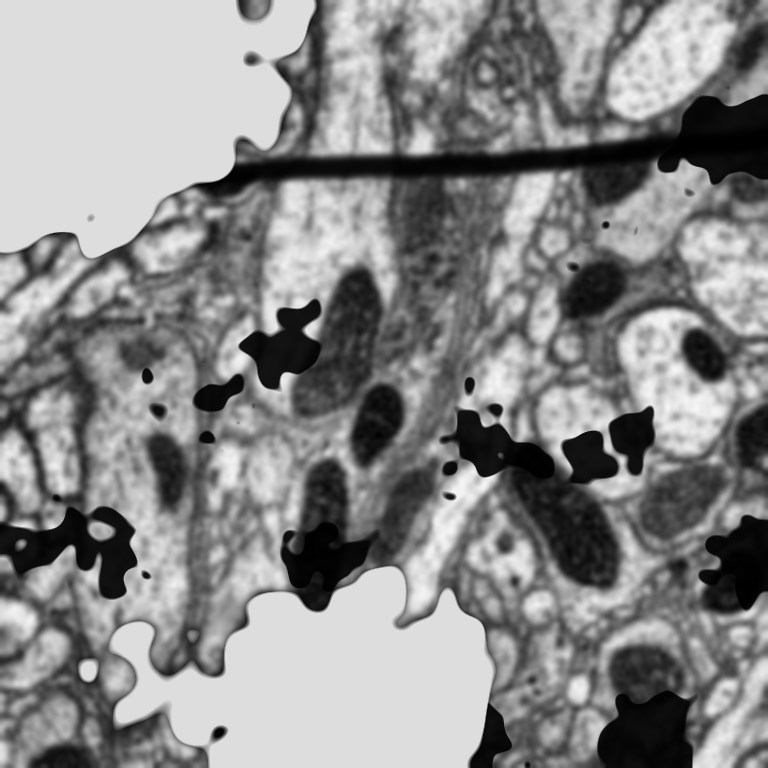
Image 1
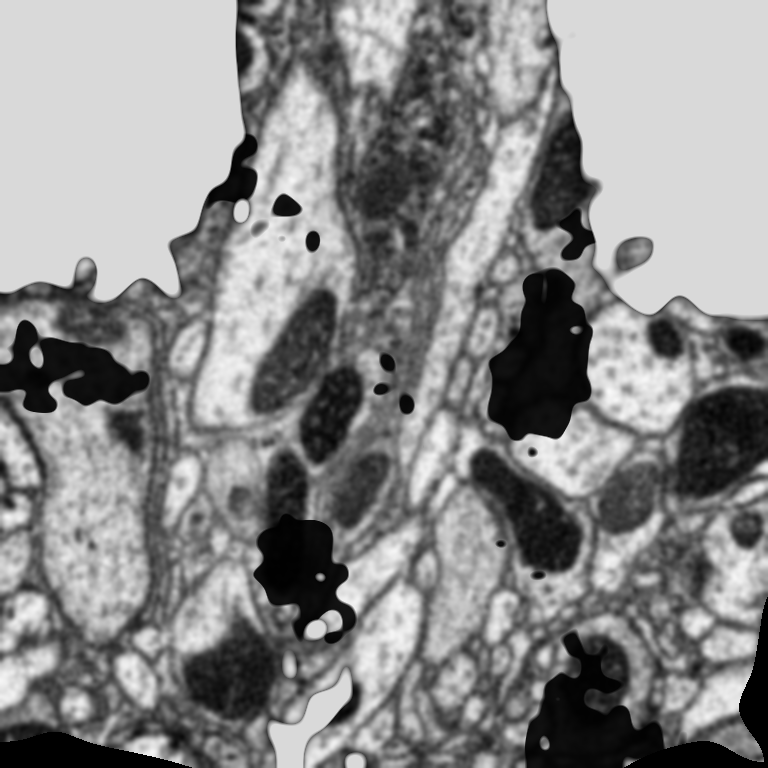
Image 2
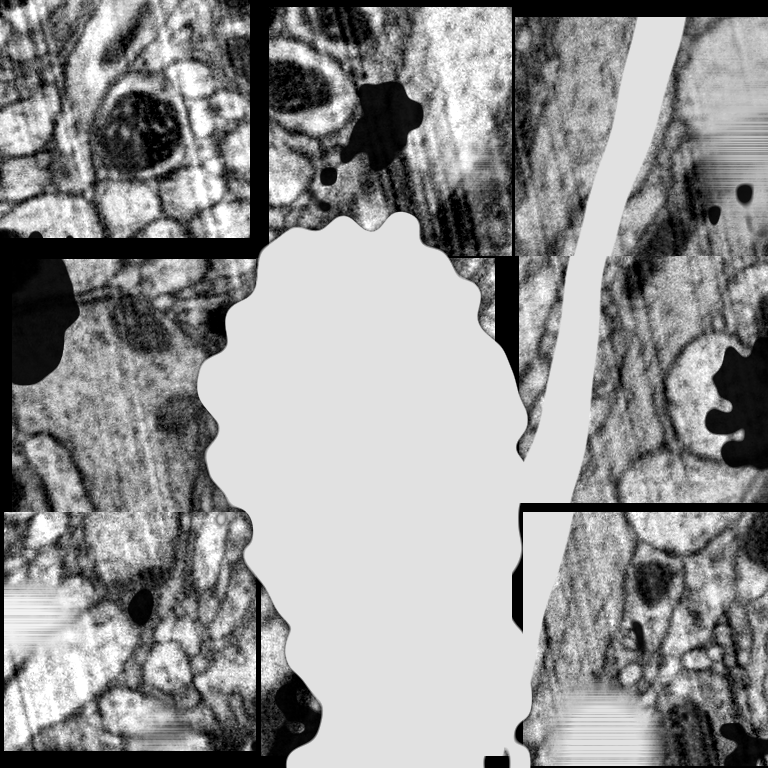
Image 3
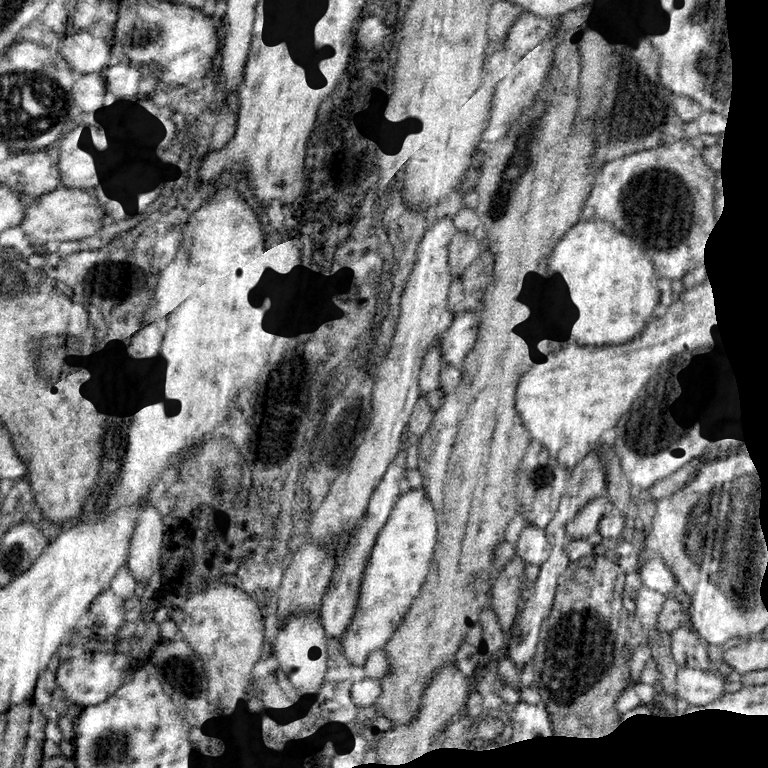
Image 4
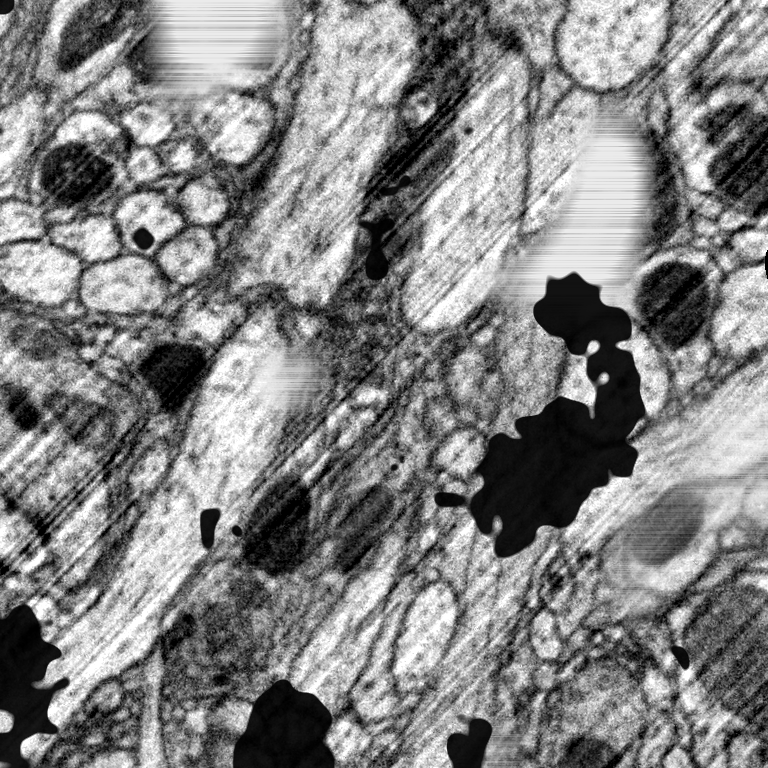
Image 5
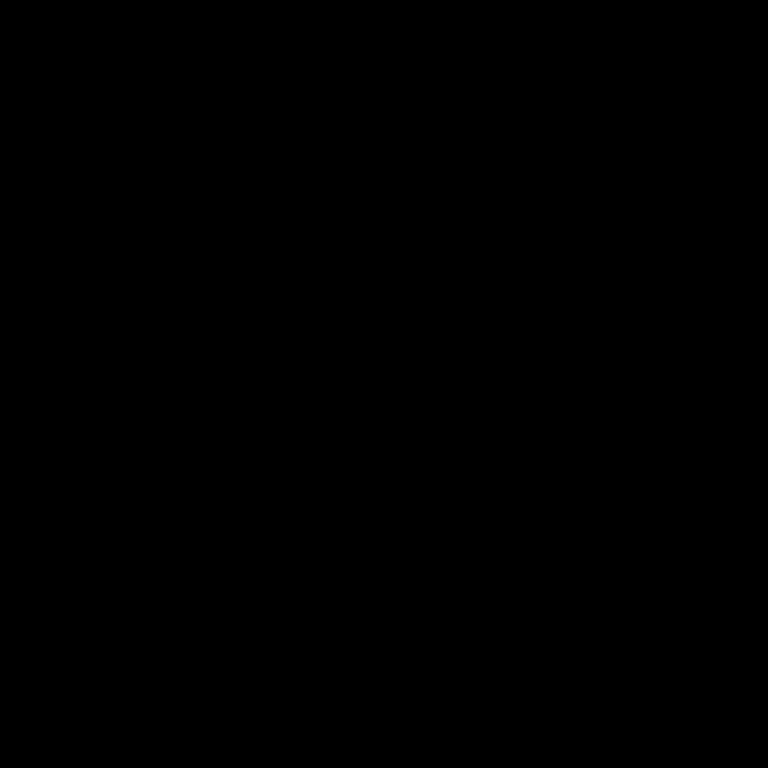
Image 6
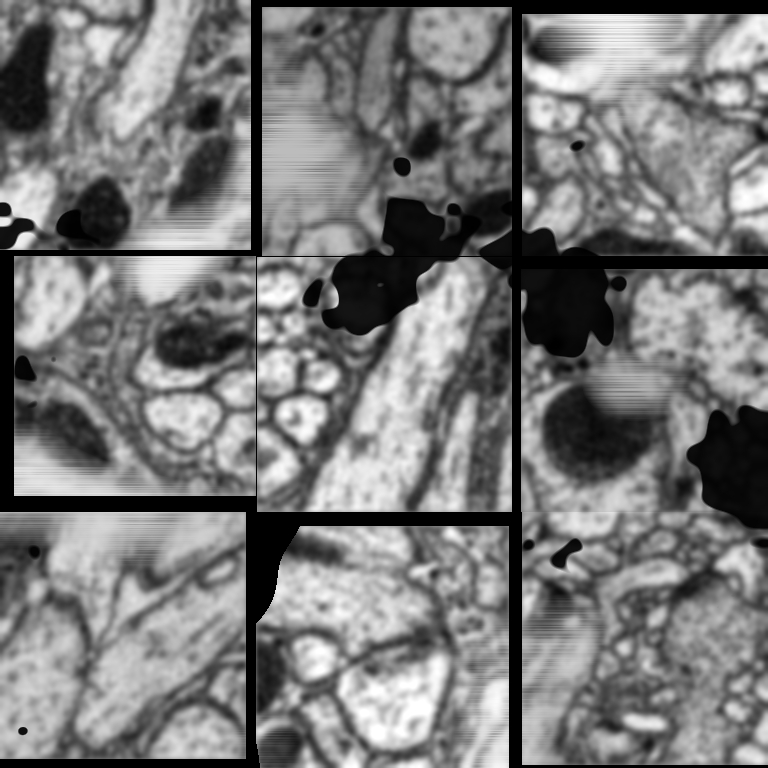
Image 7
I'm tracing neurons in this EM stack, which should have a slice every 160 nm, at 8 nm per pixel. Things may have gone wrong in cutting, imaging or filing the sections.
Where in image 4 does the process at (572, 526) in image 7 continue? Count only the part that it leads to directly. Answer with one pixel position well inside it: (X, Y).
(393, 578)

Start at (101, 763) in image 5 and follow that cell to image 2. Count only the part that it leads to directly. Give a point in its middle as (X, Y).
(76, 705)

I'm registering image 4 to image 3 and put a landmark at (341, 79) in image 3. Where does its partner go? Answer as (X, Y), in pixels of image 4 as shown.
(196, 21)

